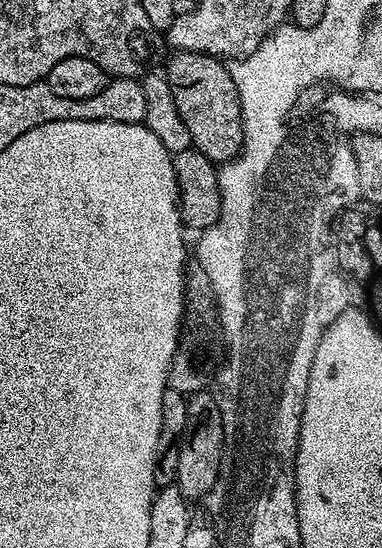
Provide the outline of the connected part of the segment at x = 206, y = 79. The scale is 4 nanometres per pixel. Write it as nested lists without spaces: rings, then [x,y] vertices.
[[[206,53],[195,54],[196,77],[171,78],[174,103],[182,123],[190,127],[193,146],[204,153],[212,162],[231,161],[239,155],[246,139],[240,130],[239,114],[242,113],[234,80],[224,63],[213,59]]]

